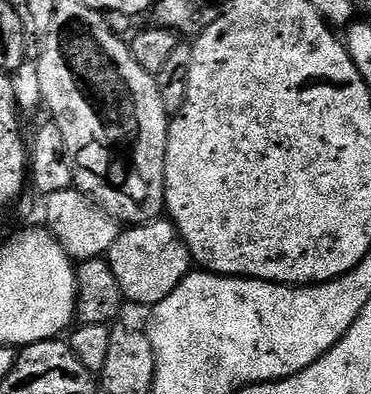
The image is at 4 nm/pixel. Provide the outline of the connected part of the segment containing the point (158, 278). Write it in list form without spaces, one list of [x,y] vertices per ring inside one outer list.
[[[170,219],[147,221],[143,225],[127,227],[120,232],[117,243],[105,255],[109,267],[113,267],[113,275],[117,275],[117,283],[121,287],[124,298],[135,305],[150,307],[161,303],[165,295],[173,295],[173,291],[192,272],[193,262],[187,244],[179,237],[175,225]]]

